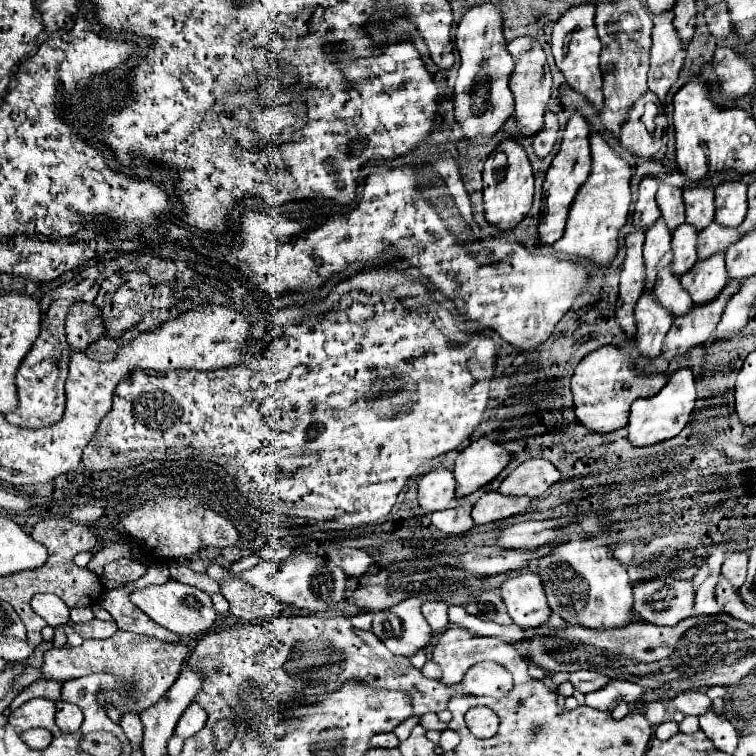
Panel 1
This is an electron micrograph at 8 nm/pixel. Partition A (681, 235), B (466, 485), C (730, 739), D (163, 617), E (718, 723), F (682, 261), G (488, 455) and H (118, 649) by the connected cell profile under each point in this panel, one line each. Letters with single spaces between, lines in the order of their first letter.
A F
B G
C E
D
H

